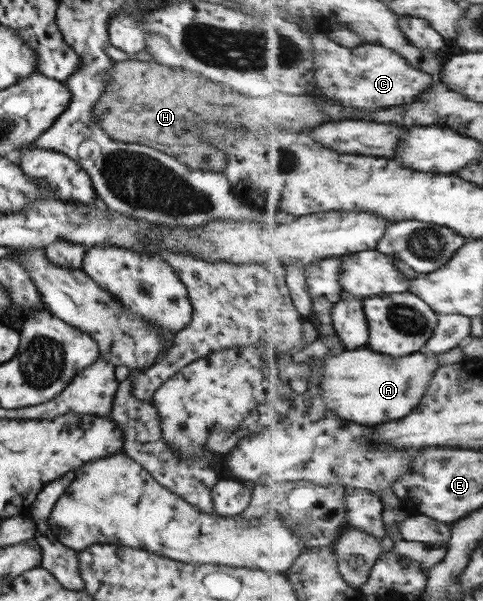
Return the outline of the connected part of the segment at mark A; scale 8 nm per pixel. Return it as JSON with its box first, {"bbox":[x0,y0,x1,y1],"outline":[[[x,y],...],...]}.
{"bbox":[320,346,441,426],"outline":[[[369,346],[346,350],[340,355],[321,360],[323,365],[320,387],[322,395],[325,396],[325,404],[345,420],[353,420],[357,424],[367,426],[399,420],[411,414],[425,396],[433,372],[441,366],[437,358],[429,358],[421,352],[413,356],[393,358],[369,350]]]}

